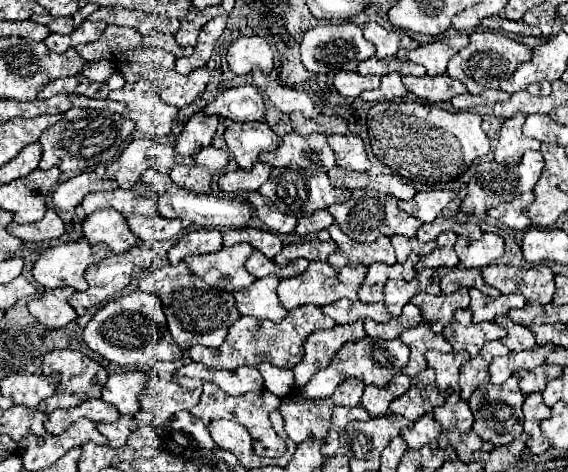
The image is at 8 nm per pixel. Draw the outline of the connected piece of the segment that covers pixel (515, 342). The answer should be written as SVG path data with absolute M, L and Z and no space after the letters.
M501 316L501 320L497 320L497 324L507 330L507 336L501 342L509 350L519 352L519 350L531 350L535 346L535 336L533 336L533 332L529 328L513 324L507 316Z

